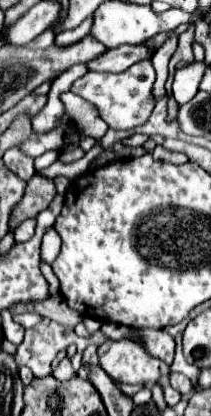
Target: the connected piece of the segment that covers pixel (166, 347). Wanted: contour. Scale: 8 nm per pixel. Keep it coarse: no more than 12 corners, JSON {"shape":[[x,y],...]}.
{"shape":[[132,329],[140,345],[168,365],[174,339],[164,329]]}

